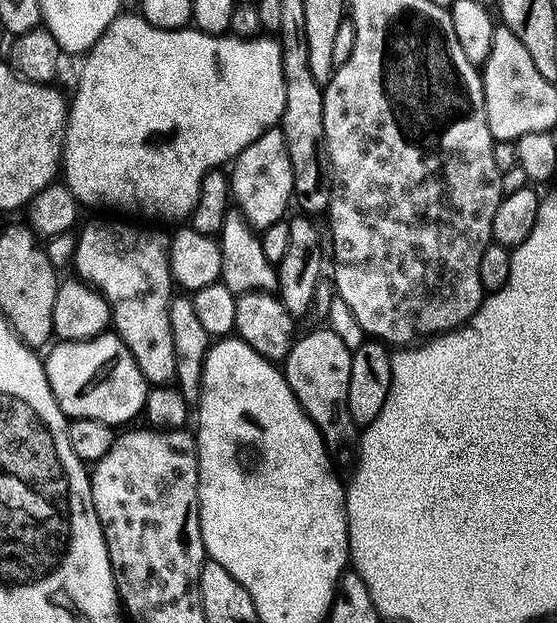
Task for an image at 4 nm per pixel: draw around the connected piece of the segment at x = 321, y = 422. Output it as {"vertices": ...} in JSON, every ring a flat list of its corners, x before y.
{"vertices":[[324,327,307,337,299,336,295,340,293,351,286,356,284,362,286,381,301,403,302,410,314,420,314,426,322,432,322,440,339,466,348,464,350,460,351,464,360,449,360,429,354,424,348,407,353,358,354,351,345,345,340,335,334,333,330,327]]}

